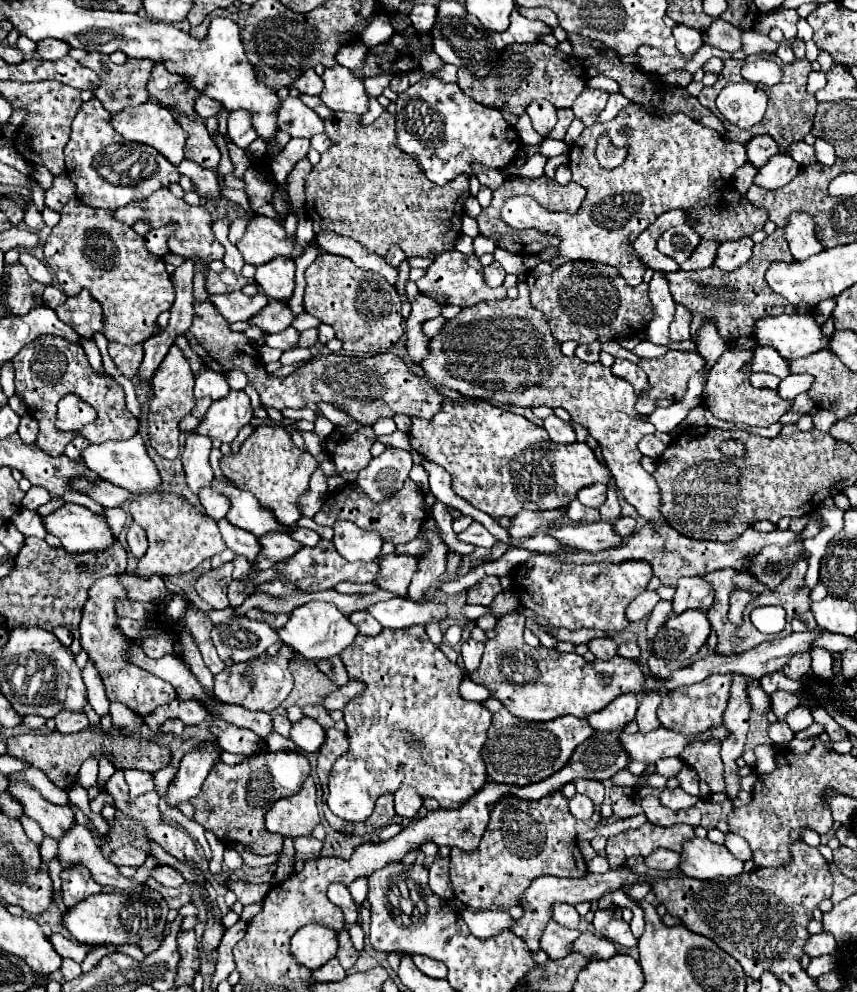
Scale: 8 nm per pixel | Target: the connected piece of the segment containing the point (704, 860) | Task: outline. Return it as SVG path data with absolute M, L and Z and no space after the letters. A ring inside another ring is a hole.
M694 837L680 851L680 869L686 877L694 879L734 877L744 871L744 861L736 859L724 845Z

